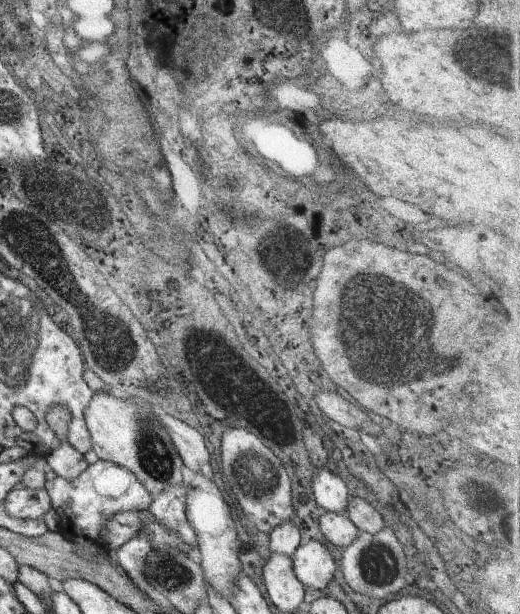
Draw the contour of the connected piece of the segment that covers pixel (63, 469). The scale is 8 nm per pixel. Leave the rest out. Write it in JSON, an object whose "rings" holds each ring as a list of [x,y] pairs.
{"rings":[[[63,440],[59,448],[52,450],[45,457],[48,462],[47,467],[53,469],[67,482],[75,480],[89,465],[84,455],[75,450],[66,440]]]}

